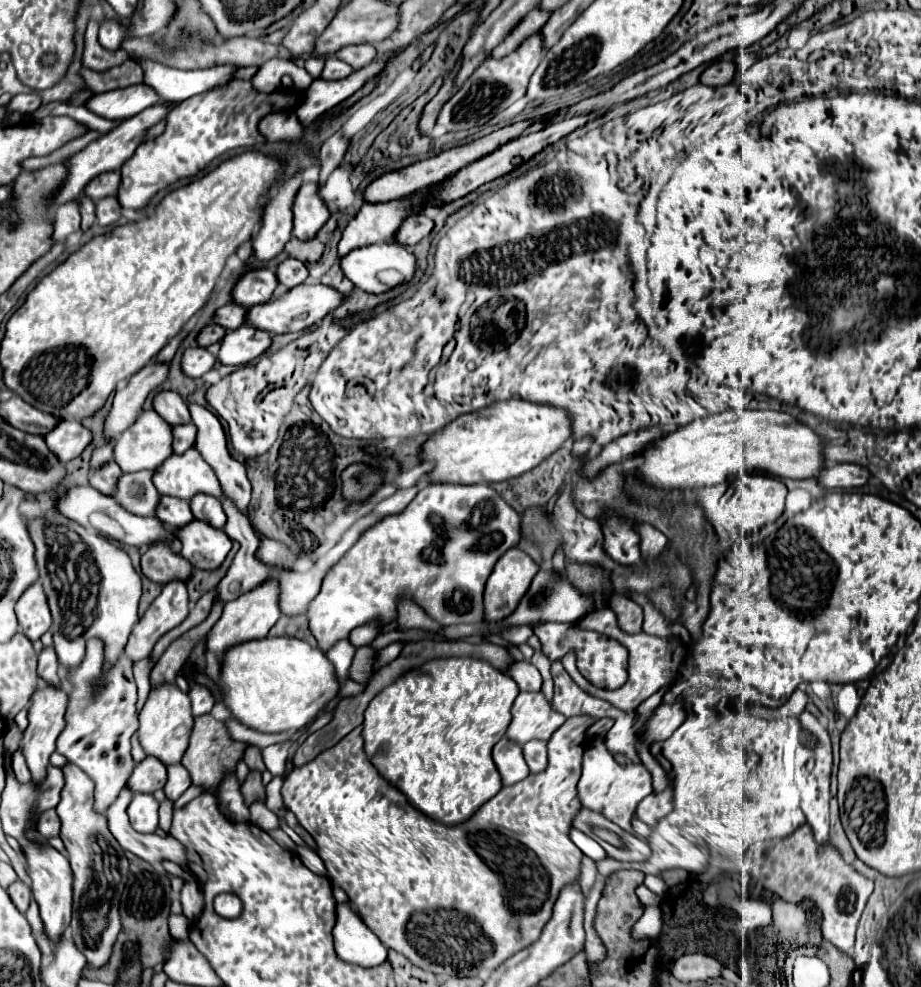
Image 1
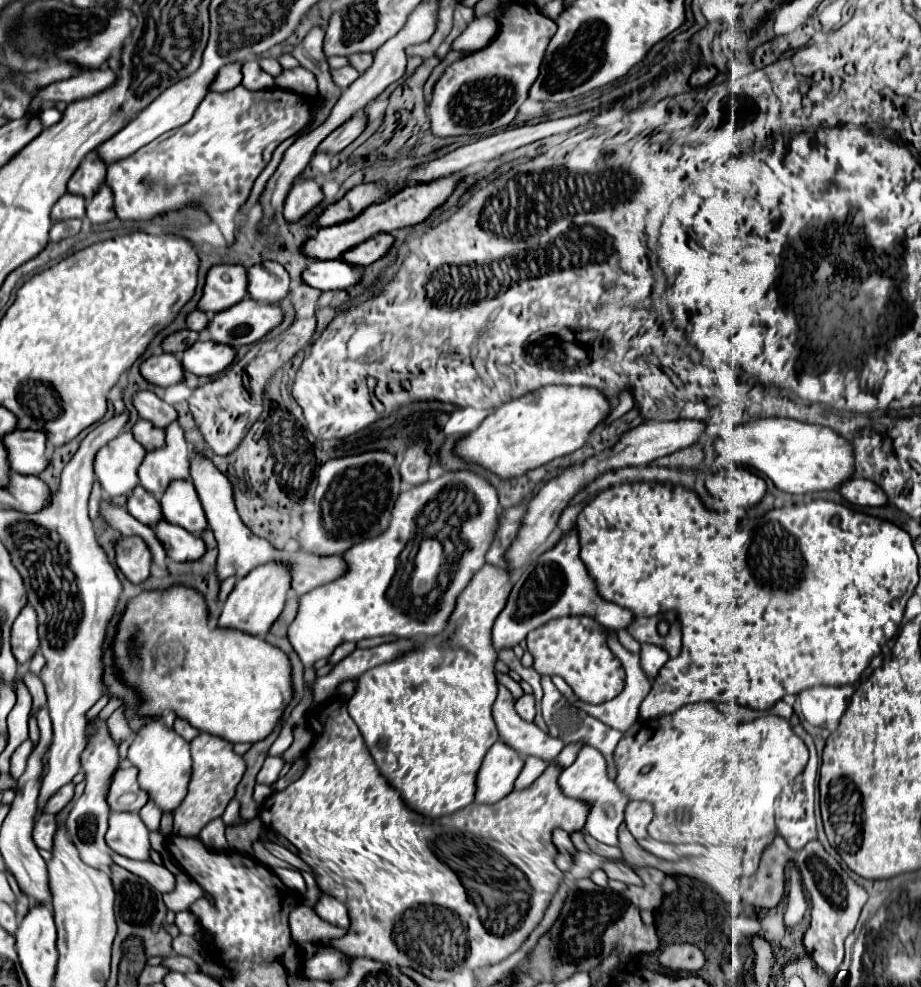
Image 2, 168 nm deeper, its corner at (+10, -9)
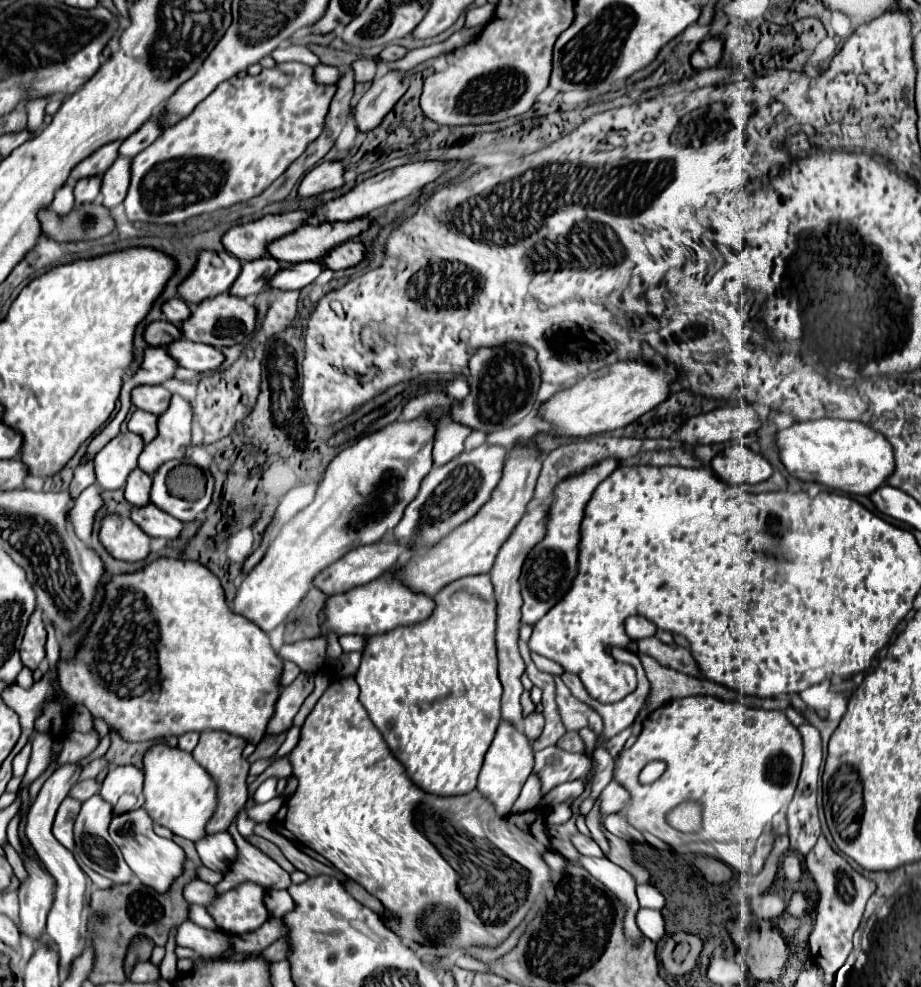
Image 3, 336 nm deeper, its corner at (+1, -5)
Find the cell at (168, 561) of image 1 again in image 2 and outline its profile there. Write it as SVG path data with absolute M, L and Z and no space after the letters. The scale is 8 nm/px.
M120 536L114 544L114 552L118 568L130 582L138 584L150 576L150 550L140 536Z

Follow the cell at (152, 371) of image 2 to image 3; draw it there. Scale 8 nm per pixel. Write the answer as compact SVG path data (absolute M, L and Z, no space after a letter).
M149 346L145 350L145 358L143 358L143 364L141 368L123 382L123 388L121 388L121 410L117 412L115 420L123 422L129 408L131 408L131 400L129 400L129 392L139 386L139 384L163 384L165 380L173 378L175 376L175 370L177 370L177 360L165 350L165 348L155 348L155 346Z

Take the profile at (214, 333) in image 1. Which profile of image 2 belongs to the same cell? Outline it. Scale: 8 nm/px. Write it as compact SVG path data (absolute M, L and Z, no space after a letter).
M192 330L172 332L170 336L166 336L166 338L162 340L162 350L164 350L164 352L170 352L170 354L180 354L180 352L184 352L196 338L198 338L198 334L192 332Z

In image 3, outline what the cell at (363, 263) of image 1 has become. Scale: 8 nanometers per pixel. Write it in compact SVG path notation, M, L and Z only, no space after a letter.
M297 262L297 264L283 264L279 274L269 282L273 288L281 290L301 290L311 284L325 266L321 262Z

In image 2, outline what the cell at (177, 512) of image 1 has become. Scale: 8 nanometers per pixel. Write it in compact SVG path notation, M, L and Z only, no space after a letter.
M142 486L132 490L132 496L126 502L126 510L146 526L154 526L158 520L162 520L160 502Z

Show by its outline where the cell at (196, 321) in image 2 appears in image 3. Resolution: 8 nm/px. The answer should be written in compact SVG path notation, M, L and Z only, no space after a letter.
M173 298L173 300L169 300L169 302L163 306L163 312L165 312L167 320L173 322L173 324L177 324L177 326L181 326L181 324L191 316L189 306L187 306L181 298Z

